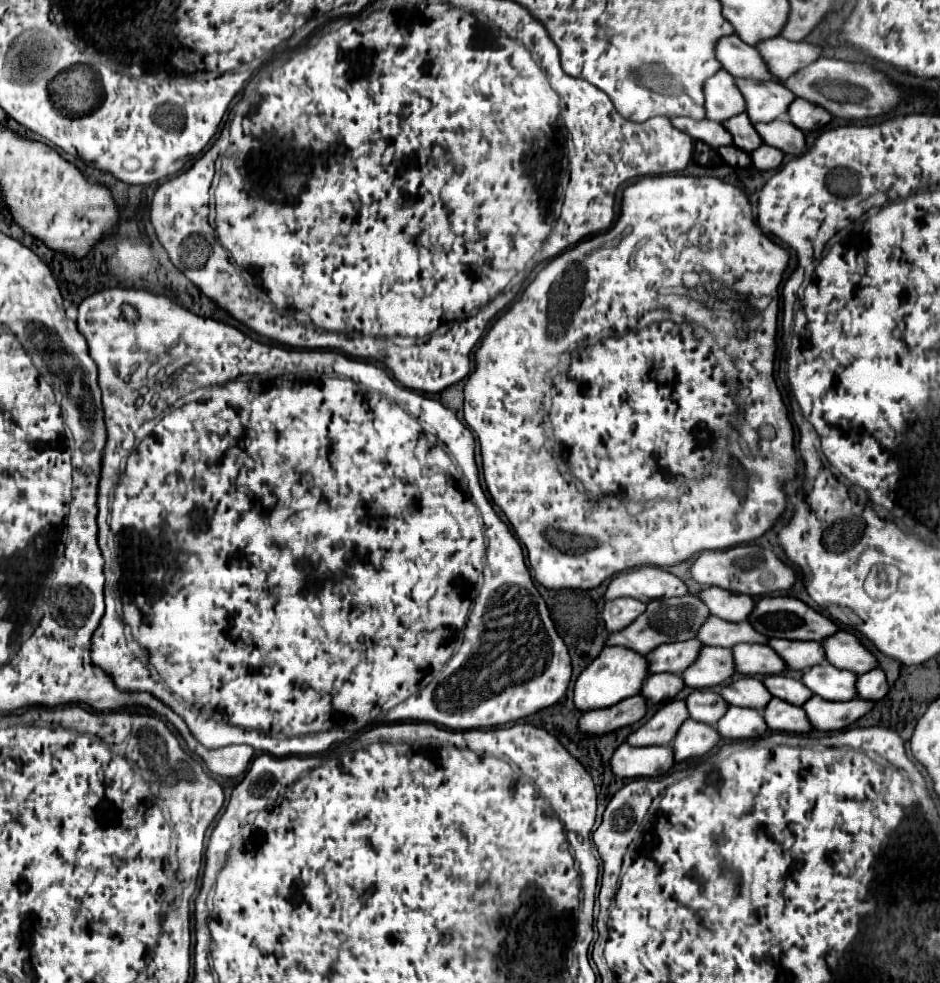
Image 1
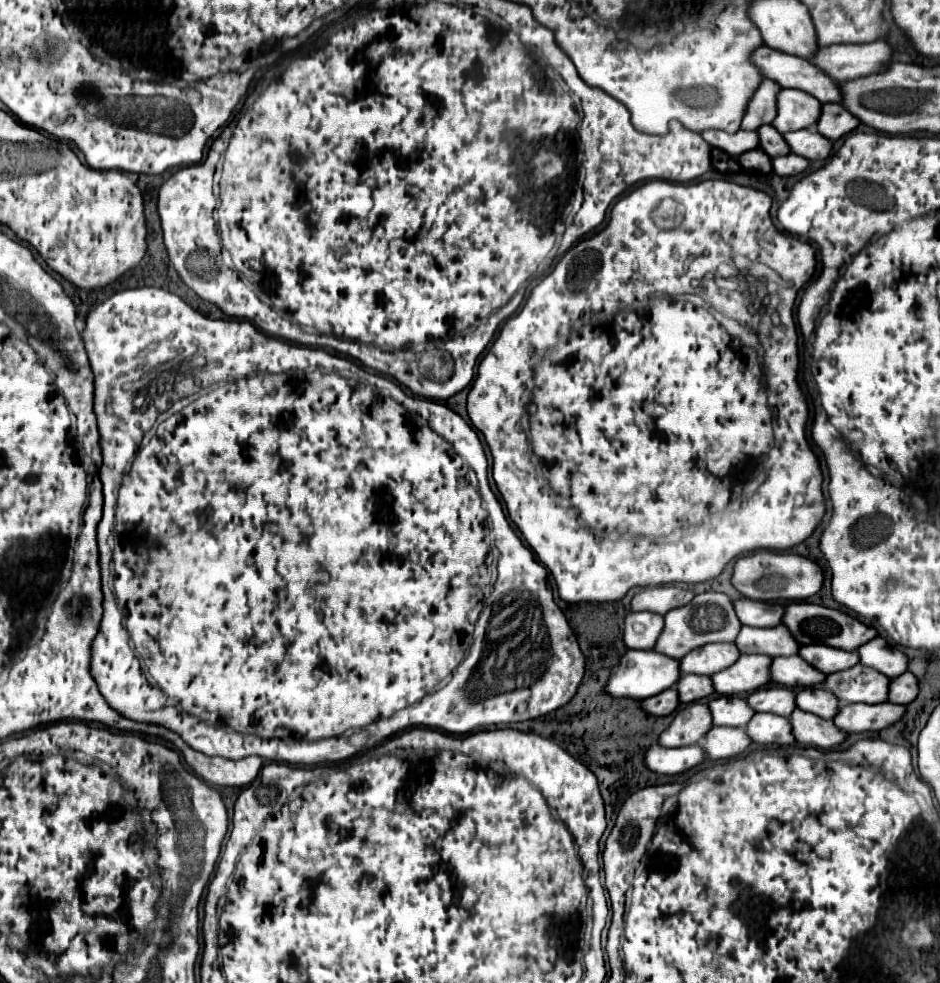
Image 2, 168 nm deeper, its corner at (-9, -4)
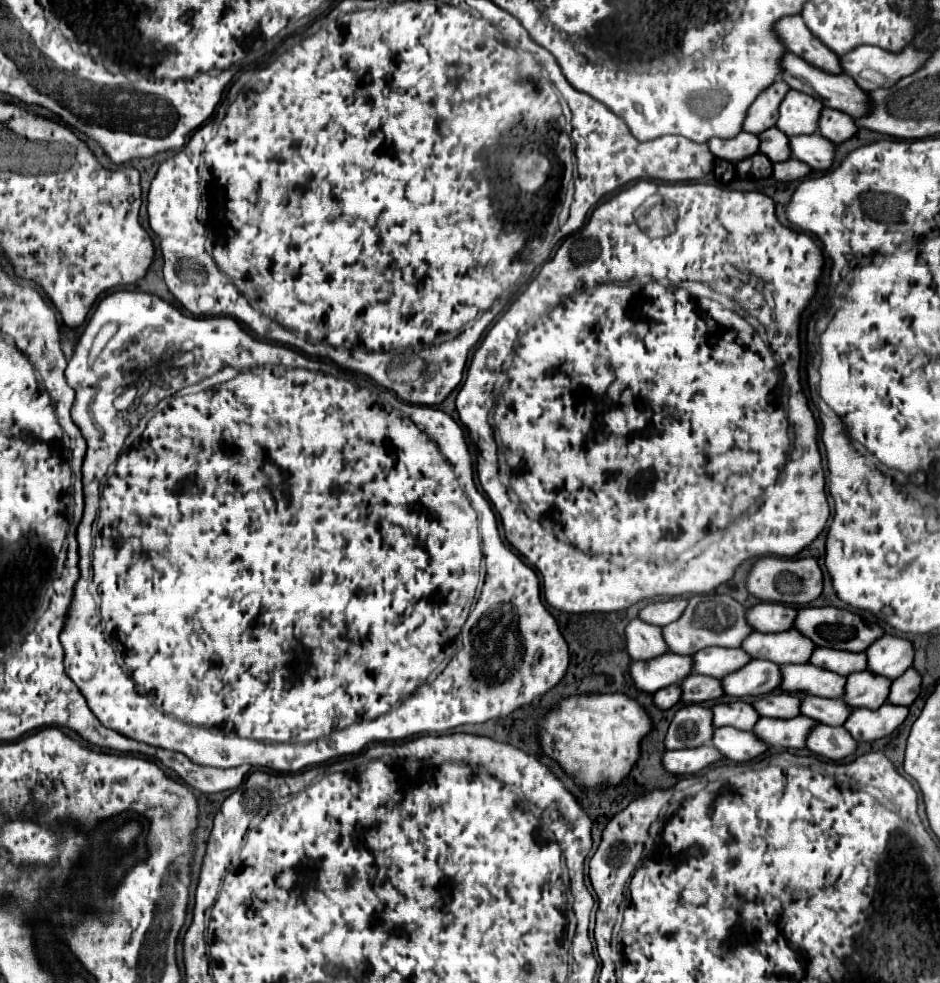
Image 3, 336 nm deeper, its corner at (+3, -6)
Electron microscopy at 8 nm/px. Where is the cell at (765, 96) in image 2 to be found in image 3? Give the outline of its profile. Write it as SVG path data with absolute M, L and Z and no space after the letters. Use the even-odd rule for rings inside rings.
M778 81L772 87L768 87L762 93L762 97L758 97L752 103L752 107L748 109L748 115L744 121L744 131L760 135L762 131L774 127L776 117L778 117L778 107L788 91L790 91L790 85L786 85L786 81Z

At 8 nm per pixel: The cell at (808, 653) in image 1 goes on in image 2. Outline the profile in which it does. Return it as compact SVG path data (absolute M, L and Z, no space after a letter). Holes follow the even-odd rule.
M804 645L798 649L798 655L806 659L814 669L822 671L824 675L850 669L858 663L858 653L854 651L838 651L826 645Z

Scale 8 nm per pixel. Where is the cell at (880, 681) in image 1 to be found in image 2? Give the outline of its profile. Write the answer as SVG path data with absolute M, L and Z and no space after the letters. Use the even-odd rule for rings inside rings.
M906 671L896 679L890 679L890 691L888 691L888 701L898 703L898 705L908 705L914 701L918 695L918 683L916 677Z

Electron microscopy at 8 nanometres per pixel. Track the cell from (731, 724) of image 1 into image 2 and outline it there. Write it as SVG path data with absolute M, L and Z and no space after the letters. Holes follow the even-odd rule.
M756 713L746 725L746 735L760 745L792 745L794 737L790 735L790 721L780 715Z

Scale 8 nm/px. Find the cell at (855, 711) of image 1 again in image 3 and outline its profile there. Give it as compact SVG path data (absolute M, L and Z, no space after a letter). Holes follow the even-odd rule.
M884 703L880 709L854 709L844 727L856 741L876 741L898 729L908 717L908 707Z

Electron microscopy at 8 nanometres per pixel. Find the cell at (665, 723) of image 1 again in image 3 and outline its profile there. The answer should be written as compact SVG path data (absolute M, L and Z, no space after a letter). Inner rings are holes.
M704 705L682 707L670 723L666 735L666 749L686 749L710 743L714 735L712 709Z

